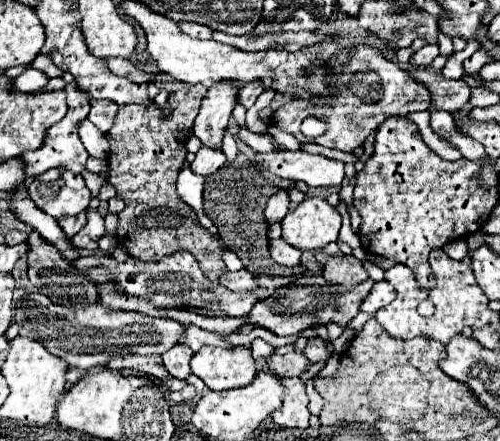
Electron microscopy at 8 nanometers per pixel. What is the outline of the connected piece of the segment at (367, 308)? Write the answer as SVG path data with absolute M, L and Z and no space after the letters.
M379 280L373 284L371 292L367 294L367 298L363 300L361 304L361 310L367 312L367 314L375 314L379 308L387 306L389 302L393 302L395 298L395 290L393 290L393 284L387 282L387 280Z

